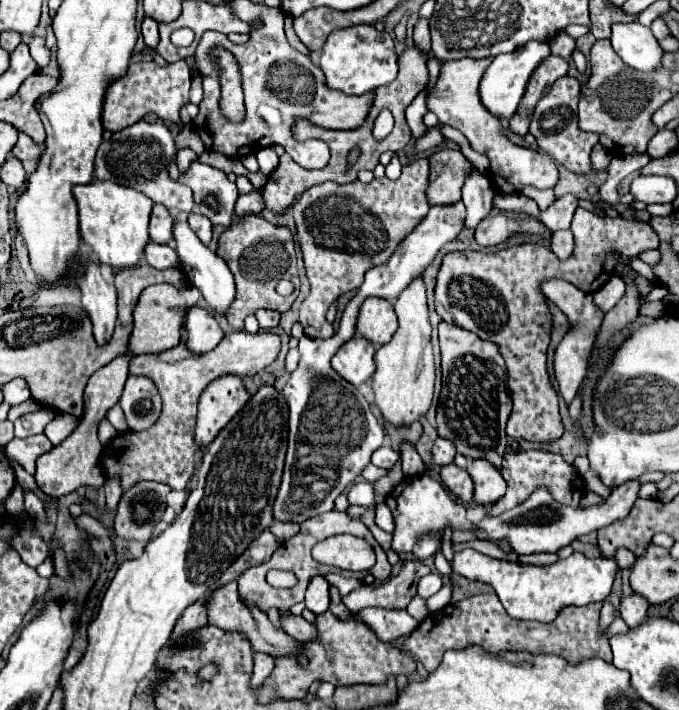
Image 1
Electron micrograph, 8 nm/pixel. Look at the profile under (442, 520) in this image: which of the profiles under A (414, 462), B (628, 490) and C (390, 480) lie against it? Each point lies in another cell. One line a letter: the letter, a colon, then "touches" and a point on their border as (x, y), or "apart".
A: touches (416, 475)
B: touches (478, 530)
C: touches (392, 489)

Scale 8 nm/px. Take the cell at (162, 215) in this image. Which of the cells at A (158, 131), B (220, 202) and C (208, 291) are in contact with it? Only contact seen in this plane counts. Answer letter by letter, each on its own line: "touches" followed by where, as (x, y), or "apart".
A: touches (161, 204)
B: apart
C: touches (172, 233)

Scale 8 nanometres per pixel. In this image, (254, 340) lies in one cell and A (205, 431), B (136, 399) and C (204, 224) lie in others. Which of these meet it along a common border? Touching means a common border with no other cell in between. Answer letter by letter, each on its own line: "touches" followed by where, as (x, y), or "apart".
A: touches (199, 400)
B: touches (160, 398)
C: apart

